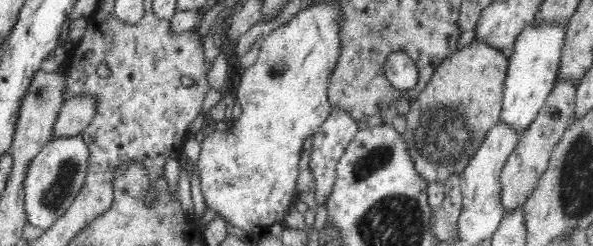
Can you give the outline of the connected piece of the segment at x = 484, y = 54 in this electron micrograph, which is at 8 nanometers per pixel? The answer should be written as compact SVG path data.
M475 38L470 44L457 49L448 56L426 84L416 99L413 99L412 109L408 114L408 130L403 136L415 169L425 181L445 182L451 175L460 176L469 166L470 158L483 144L485 134L500 120L502 100L504 97L504 82L509 66L509 52L504 52Z

